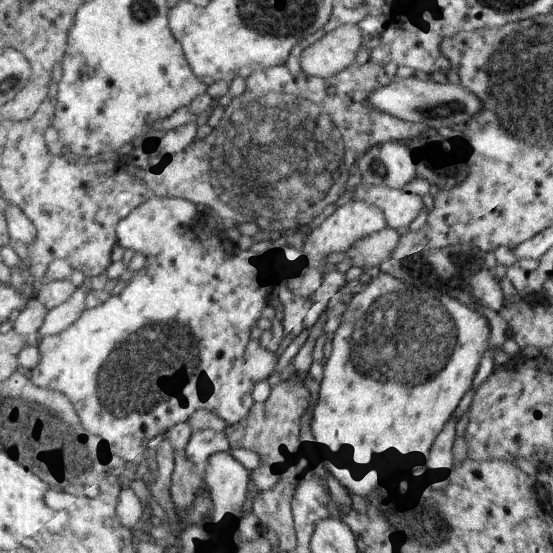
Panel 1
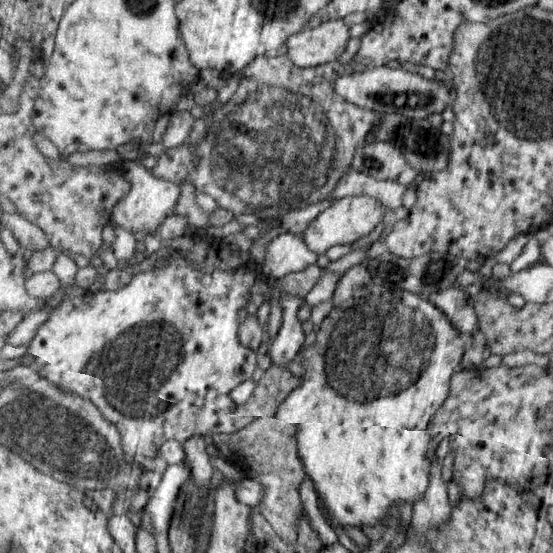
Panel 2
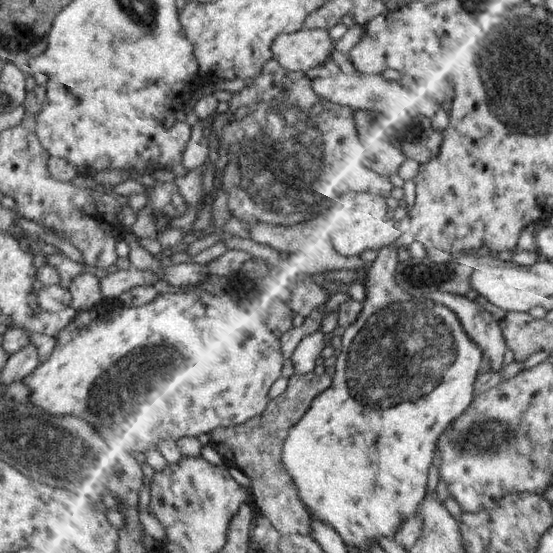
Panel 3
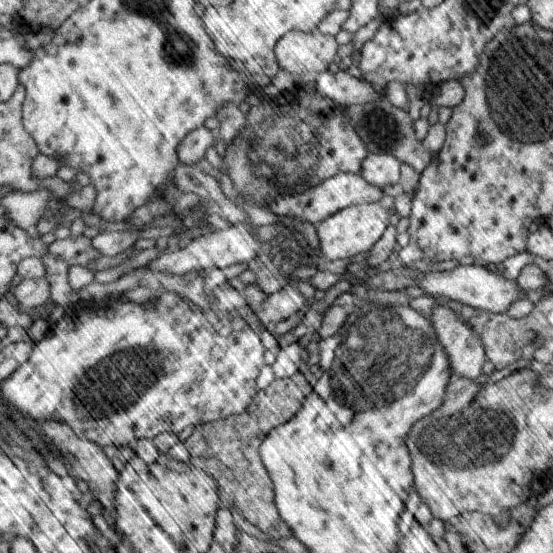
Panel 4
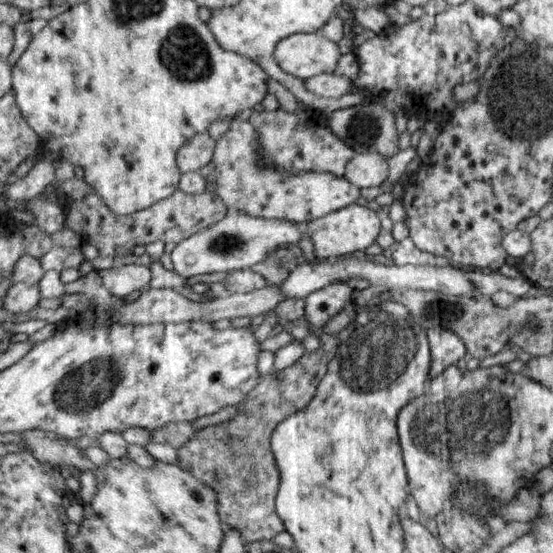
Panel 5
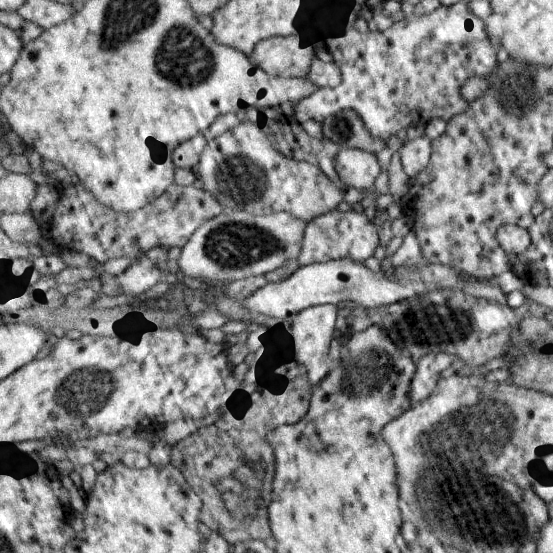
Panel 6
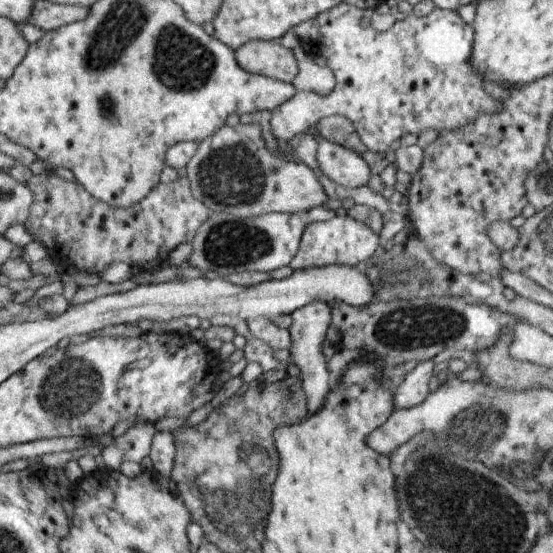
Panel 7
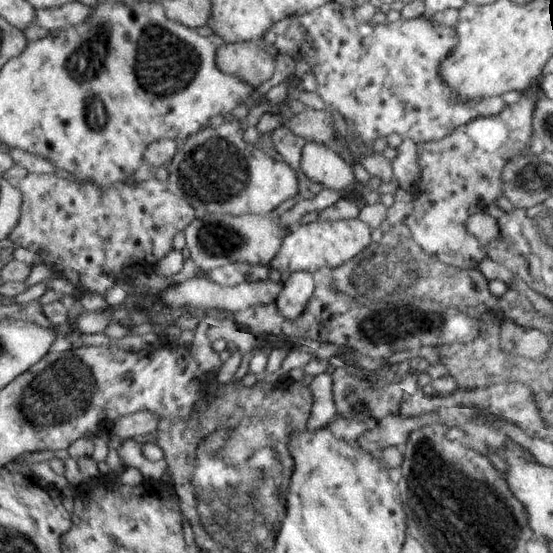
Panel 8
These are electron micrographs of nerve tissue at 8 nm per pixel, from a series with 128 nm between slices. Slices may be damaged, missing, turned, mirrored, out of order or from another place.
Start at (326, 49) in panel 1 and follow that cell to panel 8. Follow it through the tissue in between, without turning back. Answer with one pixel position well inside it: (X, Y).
(252, 63)

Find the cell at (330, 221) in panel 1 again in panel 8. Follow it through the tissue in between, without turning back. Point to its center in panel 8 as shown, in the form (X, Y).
(320, 245)

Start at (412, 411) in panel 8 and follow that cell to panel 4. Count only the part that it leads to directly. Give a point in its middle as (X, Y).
(463, 348)

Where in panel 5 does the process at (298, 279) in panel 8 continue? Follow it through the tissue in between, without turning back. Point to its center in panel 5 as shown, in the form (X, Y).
(321, 307)

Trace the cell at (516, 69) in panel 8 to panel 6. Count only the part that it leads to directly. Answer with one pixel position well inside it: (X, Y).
(543, 19)

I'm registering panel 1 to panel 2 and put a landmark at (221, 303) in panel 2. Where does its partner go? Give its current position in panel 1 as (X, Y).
(223, 313)

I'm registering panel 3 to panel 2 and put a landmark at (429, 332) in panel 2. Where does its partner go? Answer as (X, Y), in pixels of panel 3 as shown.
(456, 335)

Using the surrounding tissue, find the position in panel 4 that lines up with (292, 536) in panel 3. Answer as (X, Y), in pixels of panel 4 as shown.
(277, 536)

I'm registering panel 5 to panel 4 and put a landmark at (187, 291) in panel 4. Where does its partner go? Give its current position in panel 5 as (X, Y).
(181, 288)

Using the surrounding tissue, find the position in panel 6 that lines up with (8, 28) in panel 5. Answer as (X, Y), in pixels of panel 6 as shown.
(6, 38)

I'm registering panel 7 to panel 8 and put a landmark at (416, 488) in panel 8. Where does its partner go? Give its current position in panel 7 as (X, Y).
(407, 485)

